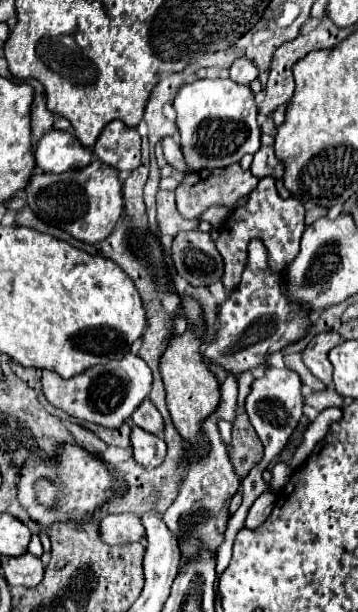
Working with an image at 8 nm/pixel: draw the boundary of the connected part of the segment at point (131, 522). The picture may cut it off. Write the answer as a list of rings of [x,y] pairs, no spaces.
[[[121,513],[107,515],[99,521],[99,535],[101,541],[107,545],[127,545],[139,541],[145,535],[145,531],[139,517],[131,513]]]

